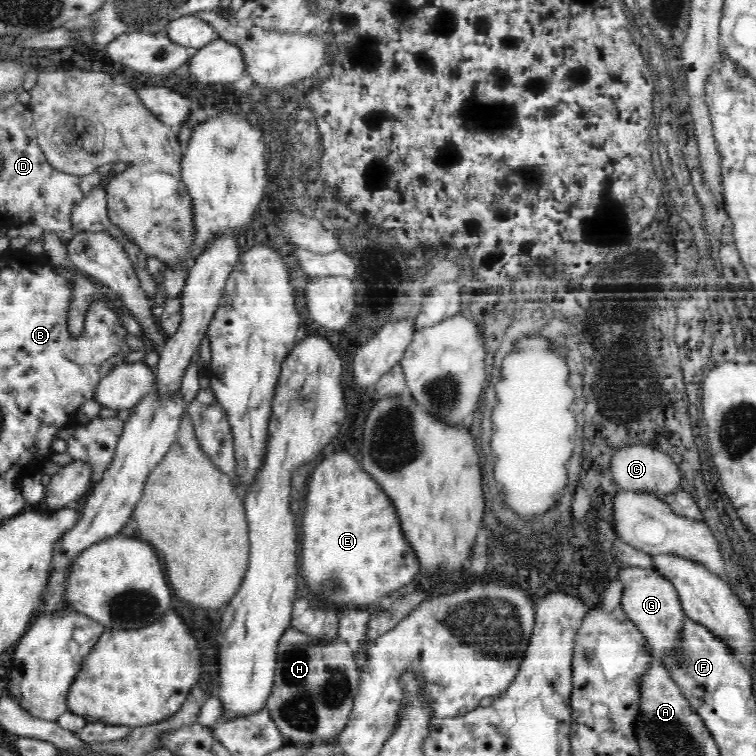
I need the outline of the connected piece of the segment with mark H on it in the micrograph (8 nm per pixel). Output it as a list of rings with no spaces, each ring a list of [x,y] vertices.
[[[289,626],[276,648],[275,681],[265,706],[286,743],[311,746],[326,743],[328,738],[338,737],[352,712],[354,697],[359,691],[360,675],[361,672],[354,661],[354,652],[346,640],[338,636],[326,644],[314,644],[312,636]]]

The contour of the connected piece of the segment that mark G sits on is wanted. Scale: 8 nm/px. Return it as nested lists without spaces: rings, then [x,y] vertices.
[[[637,566],[616,568],[613,575],[624,581],[621,610],[648,641],[649,646],[652,647],[653,658],[661,661],[661,658],[667,657],[671,648],[679,641],[681,622],[685,616],[676,587],[653,568],[638,568]]]

